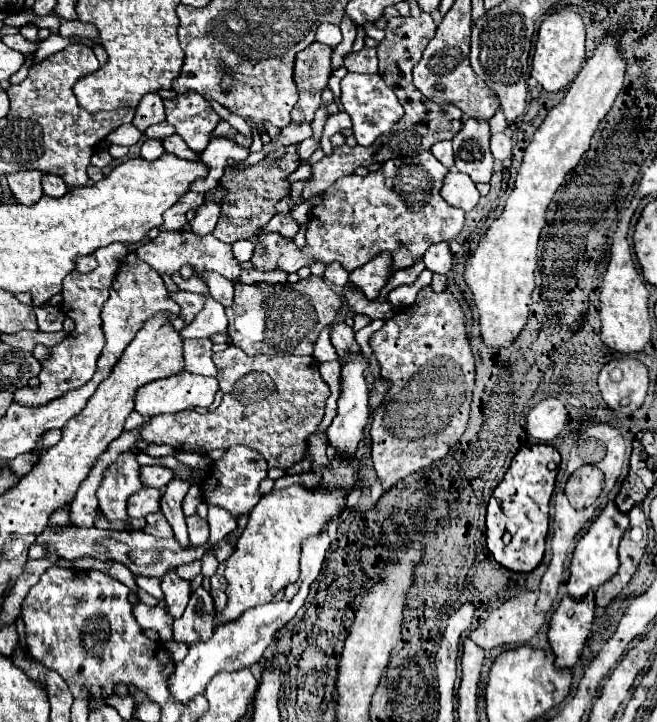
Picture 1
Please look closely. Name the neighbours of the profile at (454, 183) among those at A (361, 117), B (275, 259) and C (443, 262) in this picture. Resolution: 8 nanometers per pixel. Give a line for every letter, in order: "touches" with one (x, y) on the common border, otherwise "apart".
A: apart
B: touches (444, 199)
C: apart

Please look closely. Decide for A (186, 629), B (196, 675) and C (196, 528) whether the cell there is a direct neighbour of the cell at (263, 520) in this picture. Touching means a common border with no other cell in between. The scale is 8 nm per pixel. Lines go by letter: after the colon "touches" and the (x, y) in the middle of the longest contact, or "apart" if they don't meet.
A: touches (214, 618)
B: touches (299, 556)
C: apart

